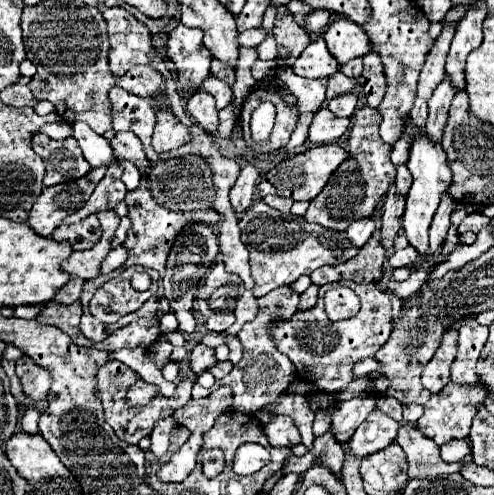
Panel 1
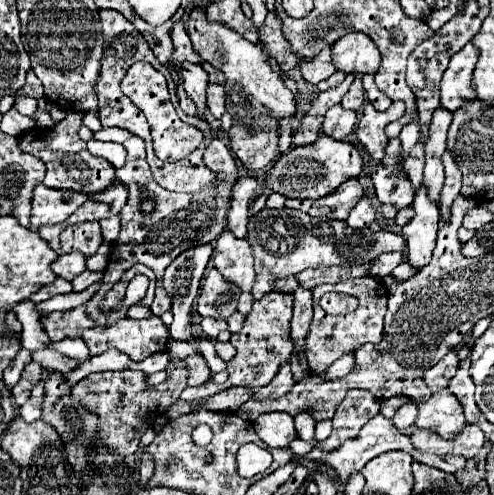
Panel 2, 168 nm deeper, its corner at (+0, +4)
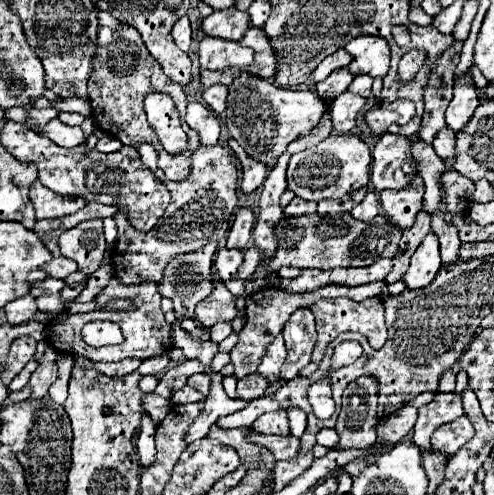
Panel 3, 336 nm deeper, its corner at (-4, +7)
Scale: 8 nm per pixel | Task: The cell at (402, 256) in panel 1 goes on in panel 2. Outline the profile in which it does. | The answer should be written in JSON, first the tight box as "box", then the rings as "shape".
{"box":[369,251,405,277],"shape":[[[401,251],[379,255],[379,257],[375,259],[373,267],[369,269],[369,275],[371,275],[371,277],[385,277],[385,275],[391,275],[393,269],[401,263],[403,255],[405,255],[405,253],[401,253]]]}

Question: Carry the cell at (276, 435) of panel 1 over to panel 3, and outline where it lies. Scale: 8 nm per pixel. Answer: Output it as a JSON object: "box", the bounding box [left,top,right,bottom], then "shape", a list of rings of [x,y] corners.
{"box":[253,410,289,436],"shape":[[[277,410],[277,412],[267,412],[263,416],[259,416],[253,426],[255,432],[259,434],[279,434],[279,436],[289,436],[289,418],[285,410]]]}

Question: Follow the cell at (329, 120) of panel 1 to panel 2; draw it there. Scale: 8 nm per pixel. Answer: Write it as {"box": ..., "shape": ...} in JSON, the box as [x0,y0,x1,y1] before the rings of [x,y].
{"box":[323,105,357,141],"shape":[[[335,105],[325,115],[323,133],[327,137],[333,137],[337,141],[343,141],[347,135],[351,135],[355,123],[357,123],[357,113],[355,111],[343,109],[341,105]]]}

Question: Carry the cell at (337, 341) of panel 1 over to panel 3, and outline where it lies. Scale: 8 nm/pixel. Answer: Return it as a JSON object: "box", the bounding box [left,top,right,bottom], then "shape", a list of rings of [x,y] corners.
{"box":[311,296,387,362],"shape":[[[379,296],[367,298],[363,302],[353,302],[349,298],[335,298],[335,300],[319,300],[311,306],[317,322],[317,344],[313,348],[313,362],[321,362],[325,356],[327,346],[343,334],[343,330],[353,330],[363,334],[367,340],[371,340],[373,348],[381,348],[387,342],[387,328],[385,328],[385,316],[383,316],[383,300]]]}

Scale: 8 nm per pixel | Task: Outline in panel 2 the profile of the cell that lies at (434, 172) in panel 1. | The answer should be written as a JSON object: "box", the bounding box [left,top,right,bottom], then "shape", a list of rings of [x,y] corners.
{"box":[403,187,439,271],"shape":[[[421,187],[413,199],[413,209],[415,217],[403,227],[403,237],[407,243],[407,263],[419,271],[431,261],[435,249],[439,207],[429,201],[427,189]]]}

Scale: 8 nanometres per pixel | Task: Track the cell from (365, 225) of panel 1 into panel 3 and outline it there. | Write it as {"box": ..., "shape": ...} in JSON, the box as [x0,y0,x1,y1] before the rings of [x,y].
{"box":[351,192,379,222],"shape":[[[367,192],[365,200],[351,210],[353,218],[363,220],[363,222],[371,222],[377,216],[377,212],[379,212],[379,198],[375,192]]]}

